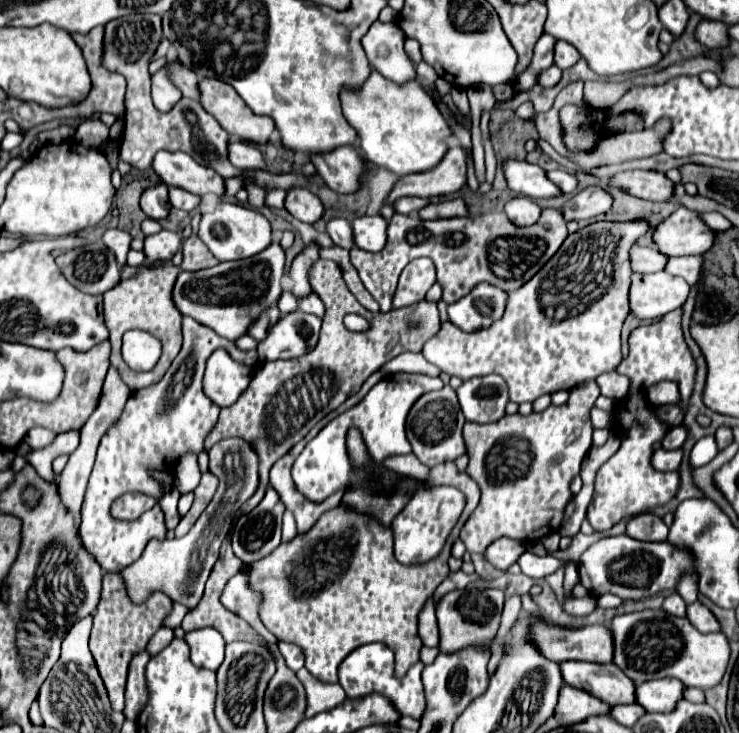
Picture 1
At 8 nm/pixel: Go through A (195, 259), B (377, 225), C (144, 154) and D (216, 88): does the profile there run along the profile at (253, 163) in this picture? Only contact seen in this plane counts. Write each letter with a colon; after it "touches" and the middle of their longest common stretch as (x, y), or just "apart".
A: apart
B: apart
C: touches (230, 161)
D: touches (244, 141)

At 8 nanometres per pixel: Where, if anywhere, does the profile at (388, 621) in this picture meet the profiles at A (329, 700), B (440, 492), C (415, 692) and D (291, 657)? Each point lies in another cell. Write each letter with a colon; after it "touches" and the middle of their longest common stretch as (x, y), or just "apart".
A: touches (318, 677)
B: touches (411, 563)
C: touches (372, 642)
D: touches (297, 645)

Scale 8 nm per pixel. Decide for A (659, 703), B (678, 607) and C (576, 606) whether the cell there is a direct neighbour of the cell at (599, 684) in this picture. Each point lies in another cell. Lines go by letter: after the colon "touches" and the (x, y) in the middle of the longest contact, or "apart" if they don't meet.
A: touches (634, 693)
B: apart
C: apart

